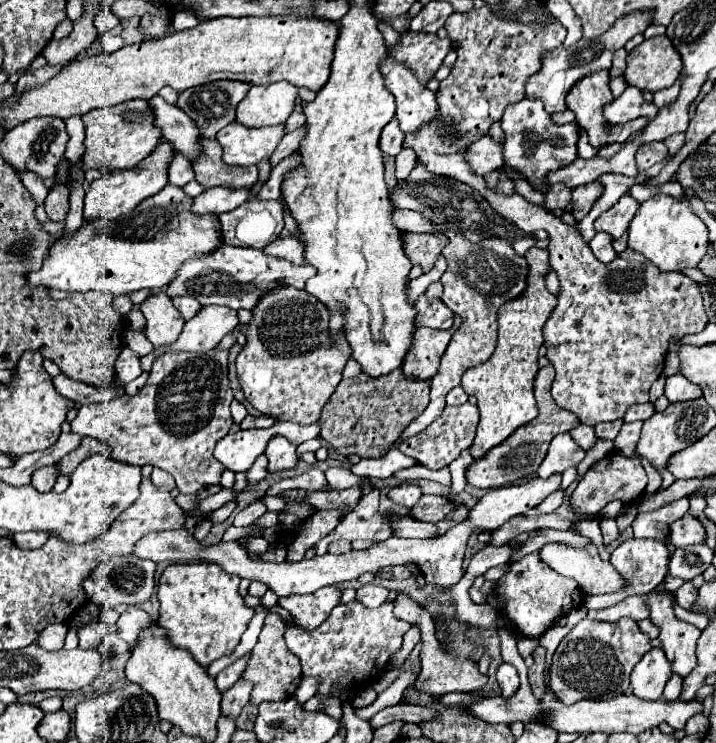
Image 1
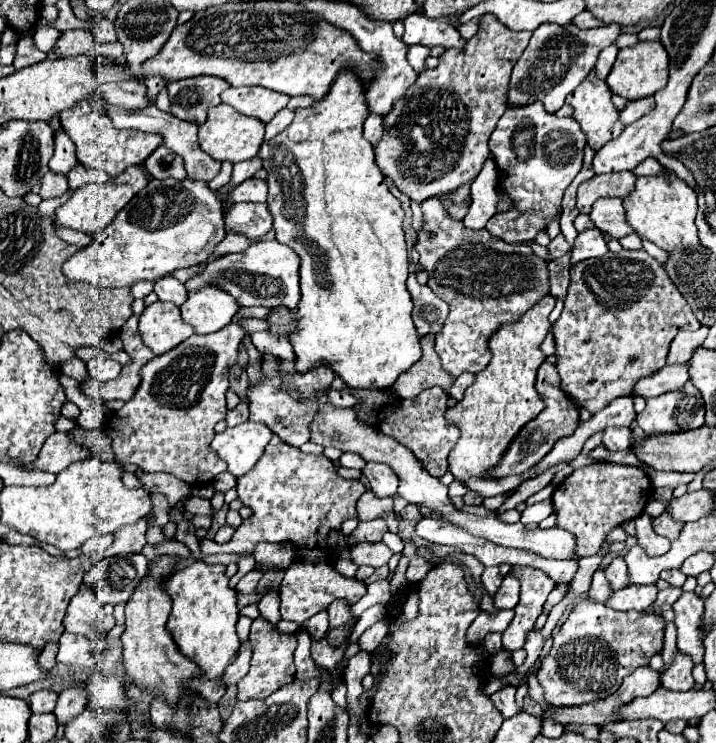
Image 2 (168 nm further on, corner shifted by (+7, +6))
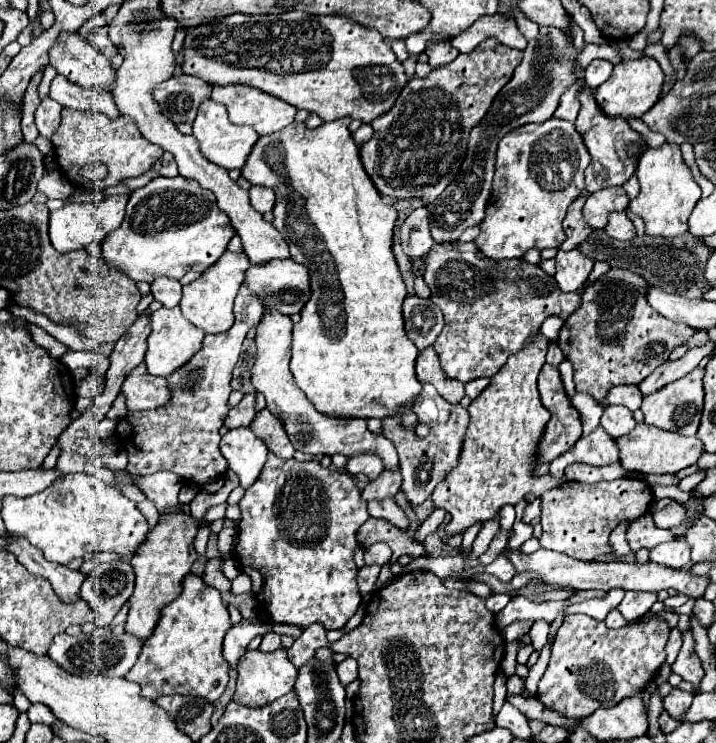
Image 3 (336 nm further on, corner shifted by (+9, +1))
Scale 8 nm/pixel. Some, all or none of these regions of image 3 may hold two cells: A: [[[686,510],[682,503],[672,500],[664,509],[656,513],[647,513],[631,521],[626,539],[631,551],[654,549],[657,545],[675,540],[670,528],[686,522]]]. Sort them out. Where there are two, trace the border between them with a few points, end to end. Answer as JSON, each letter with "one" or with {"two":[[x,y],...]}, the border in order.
{"A":{"two":[[651,514],[651,519],[657,526],[668,530]]}}

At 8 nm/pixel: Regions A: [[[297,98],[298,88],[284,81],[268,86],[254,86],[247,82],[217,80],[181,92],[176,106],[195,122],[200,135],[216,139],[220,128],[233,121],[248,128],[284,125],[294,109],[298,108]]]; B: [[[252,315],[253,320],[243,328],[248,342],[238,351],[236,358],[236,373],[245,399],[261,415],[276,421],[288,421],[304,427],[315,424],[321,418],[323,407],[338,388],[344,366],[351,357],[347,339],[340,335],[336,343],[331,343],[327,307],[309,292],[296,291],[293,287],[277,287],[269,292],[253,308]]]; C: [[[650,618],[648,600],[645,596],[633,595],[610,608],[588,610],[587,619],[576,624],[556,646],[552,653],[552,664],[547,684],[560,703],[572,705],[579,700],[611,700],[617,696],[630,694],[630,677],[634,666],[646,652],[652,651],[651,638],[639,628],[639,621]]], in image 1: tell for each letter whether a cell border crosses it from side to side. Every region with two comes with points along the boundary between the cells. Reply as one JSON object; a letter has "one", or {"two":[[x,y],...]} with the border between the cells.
{"A":{"two":[[250,85],[236,105],[236,120]]},"B":"one","C":{"two":[[587,618],[614,621],[627,616],[637,623]]}}

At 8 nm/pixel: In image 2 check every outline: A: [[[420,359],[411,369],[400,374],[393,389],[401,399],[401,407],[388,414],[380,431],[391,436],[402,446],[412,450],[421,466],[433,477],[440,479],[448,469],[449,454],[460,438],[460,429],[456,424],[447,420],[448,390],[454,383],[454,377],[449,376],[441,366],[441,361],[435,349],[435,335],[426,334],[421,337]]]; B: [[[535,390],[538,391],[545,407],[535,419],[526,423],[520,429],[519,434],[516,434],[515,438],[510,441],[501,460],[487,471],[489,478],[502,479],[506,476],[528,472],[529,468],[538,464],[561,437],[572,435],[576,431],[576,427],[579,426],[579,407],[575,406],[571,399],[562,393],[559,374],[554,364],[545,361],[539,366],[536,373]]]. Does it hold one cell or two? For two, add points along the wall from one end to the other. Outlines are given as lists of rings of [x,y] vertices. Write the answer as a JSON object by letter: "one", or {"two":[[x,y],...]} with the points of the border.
{"A":{"two":[[447,393],[439,386],[433,385],[420,391],[414,397],[401,399]]},"B":"one"}

